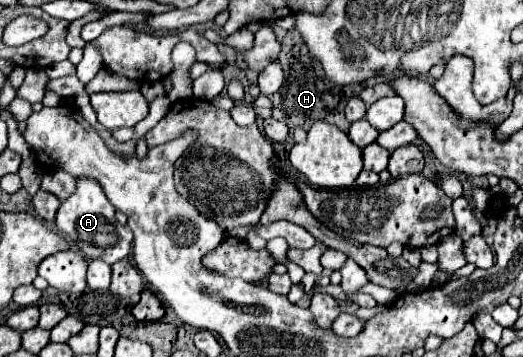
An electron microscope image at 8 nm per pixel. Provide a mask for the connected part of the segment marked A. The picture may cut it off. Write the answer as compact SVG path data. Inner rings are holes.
M80 179L76 185L76 193L68 197L58 213L56 227L60 233L68 235L76 247L84 253L84 257L104 257L108 265L114 265L120 259L126 259L132 249L132 233L114 219L114 207L102 193L102 187L94 179Z

